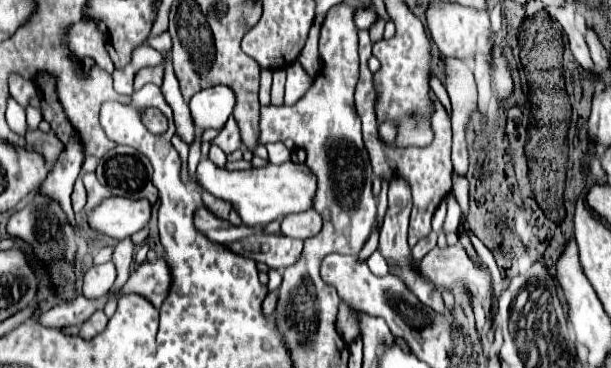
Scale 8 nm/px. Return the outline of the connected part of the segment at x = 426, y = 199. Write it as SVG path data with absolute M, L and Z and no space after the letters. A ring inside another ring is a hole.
M359 31L359 57L361 57L361 61L359 83L357 83L357 91L355 91L355 107L357 107L357 113L363 121L363 143L367 147L367 153L369 153L375 175L391 177L393 173L397 173L397 175L401 175L409 181L411 191L413 191L413 211L411 211L411 223L409 223L409 247L415 247L415 243L419 239L423 239L431 233L433 211L451 191L451 173L453 173L451 157L449 157L451 155L451 121L449 121L449 115L447 115L445 107L437 99L437 95L431 91L433 113L431 113L429 123L431 123L431 131L435 135L433 143L429 147L403 147L403 149L383 143L381 137L379 137L379 131L377 131L377 113L375 113L377 89L375 89L375 83L373 83L373 75L367 69L367 59L371 57L369 31Z

